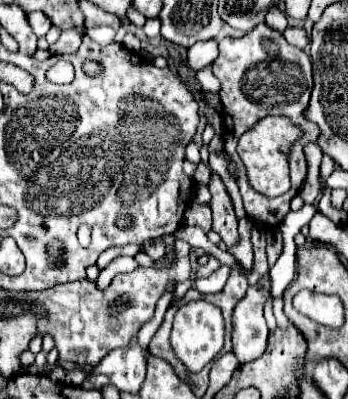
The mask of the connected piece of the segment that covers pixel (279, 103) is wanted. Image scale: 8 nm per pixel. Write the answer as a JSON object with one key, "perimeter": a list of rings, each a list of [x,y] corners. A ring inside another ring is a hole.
{"perimeter":[[[266,24],[254,26],[254,30],[250,30],[248,34],[240,38],[226,36],[218,42],[218,48],[220,48],[220,56],[212,64],[212,72],[222,82],[220,100],[224,106],[224,136],[222,136],[224,152],[236,164],[236,182],[240,186],[240,194],[242,194],[248,218],[264,230],[274,230],[282,222],[282,218],[290,212],[290,202],[298,194],[302,182],[306,180],[306,158],[302,152],[302,144],[314,142],[318,138],[318,128],[304,118],[304,110],[308,106],[310,92],[312,92],[310,56],[304,50],[288,44],[282,32]],[[266,116],[290,118],[290,122],[302,130],[300,138],[294,142],[288,154],[292,188],[278,198],[262,198],[262,194],[250,188],[250,184],[246,182],[244,164],[240,162],[240,157],[236,152],[238,138]]]}

